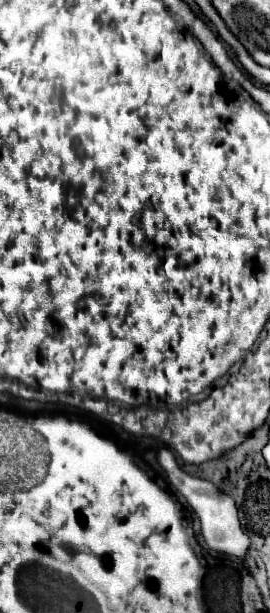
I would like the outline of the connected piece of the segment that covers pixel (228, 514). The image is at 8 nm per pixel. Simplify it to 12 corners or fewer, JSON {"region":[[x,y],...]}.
{"region":[[173,452],[157,460],[197,512],[207,546],[243,558],[249,536],[235,500],[185,474]]}

